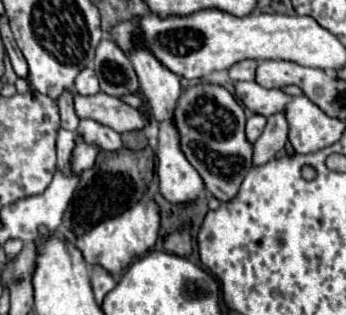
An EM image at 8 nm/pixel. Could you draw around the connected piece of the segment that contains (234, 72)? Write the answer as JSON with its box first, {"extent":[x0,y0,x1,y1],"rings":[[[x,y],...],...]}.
{"extent":[228,60,256,82],"rings":[[[242,60],[228,68],[228,76],[232,78],[232,82],[254,80],[254,72],[256,72],[256,60]]]}

